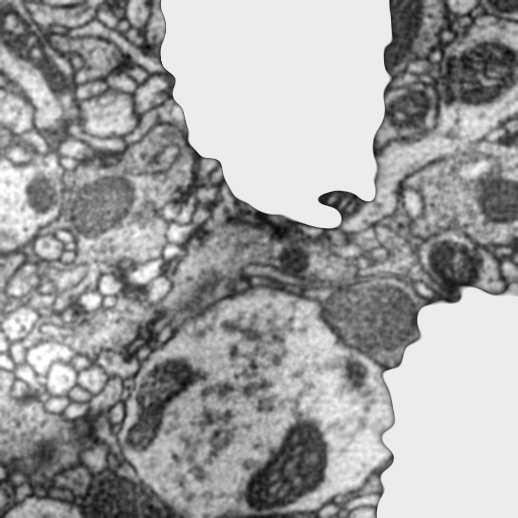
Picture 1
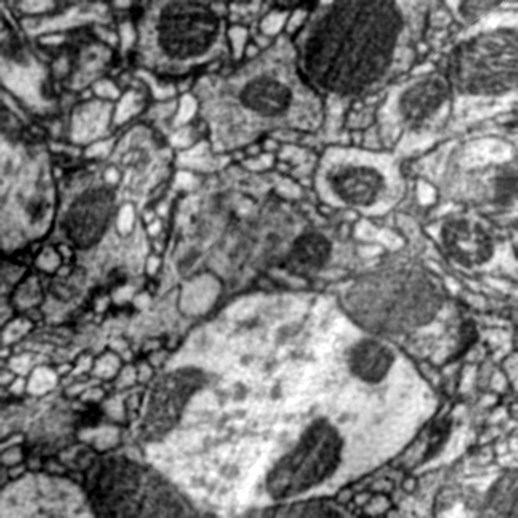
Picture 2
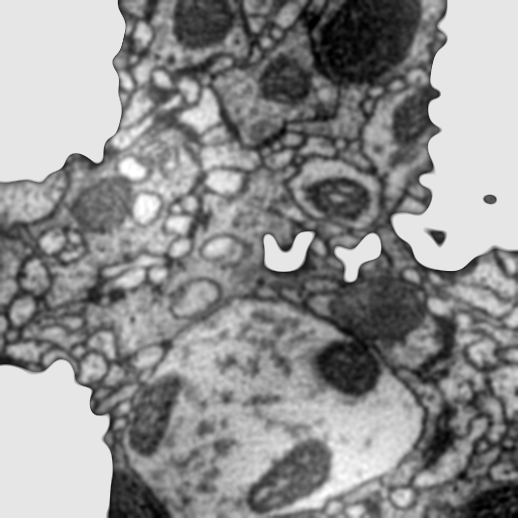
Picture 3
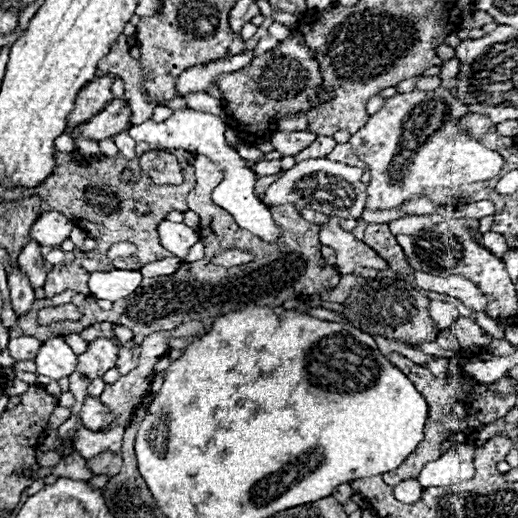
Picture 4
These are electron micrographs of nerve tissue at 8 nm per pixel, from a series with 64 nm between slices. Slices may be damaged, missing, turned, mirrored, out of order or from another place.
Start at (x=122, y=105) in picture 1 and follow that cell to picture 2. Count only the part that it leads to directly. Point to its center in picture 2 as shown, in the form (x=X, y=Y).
(x=89, y=122)

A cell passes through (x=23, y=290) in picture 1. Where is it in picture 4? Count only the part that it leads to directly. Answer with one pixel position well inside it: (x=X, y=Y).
(x=31, y=261)

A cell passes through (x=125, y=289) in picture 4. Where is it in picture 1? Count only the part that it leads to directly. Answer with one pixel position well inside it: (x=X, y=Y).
(x=134, y=279)

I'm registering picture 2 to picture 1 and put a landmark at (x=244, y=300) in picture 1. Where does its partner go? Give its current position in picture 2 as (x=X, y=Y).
(x=254, y=297)

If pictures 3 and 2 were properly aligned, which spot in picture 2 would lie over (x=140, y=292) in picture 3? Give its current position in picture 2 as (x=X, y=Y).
(x=126, y=312)

